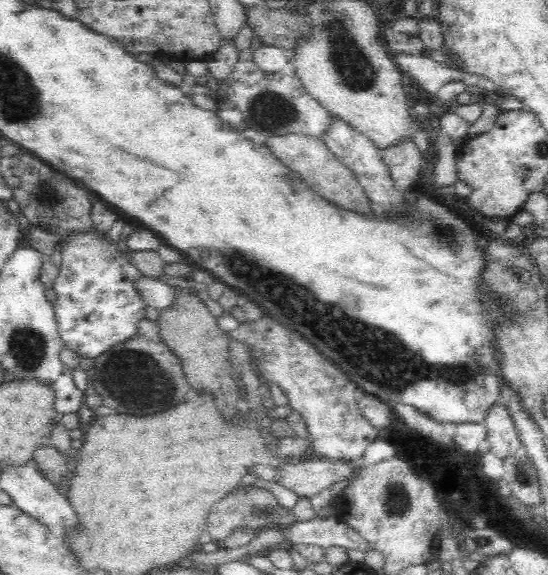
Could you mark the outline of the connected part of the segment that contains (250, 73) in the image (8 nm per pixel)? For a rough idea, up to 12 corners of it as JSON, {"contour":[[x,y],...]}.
{"contour":[[250,47],[219,81],[218,110],[242,110],[264,138],[323,140],[332,114],[294,65],[262,72]]}

